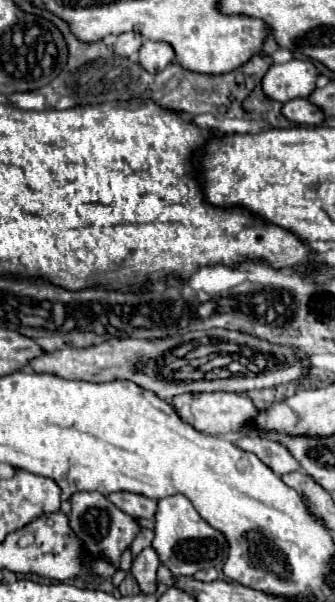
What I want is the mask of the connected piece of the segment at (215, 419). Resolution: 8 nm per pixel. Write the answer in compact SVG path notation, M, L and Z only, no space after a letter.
M194 393L194 395L176 395L170 405L180 413L180 419L192 425L200 433L208 435L222 435L234 431L246 431L252 417L258 413L258 407L246 397L238 393Z

